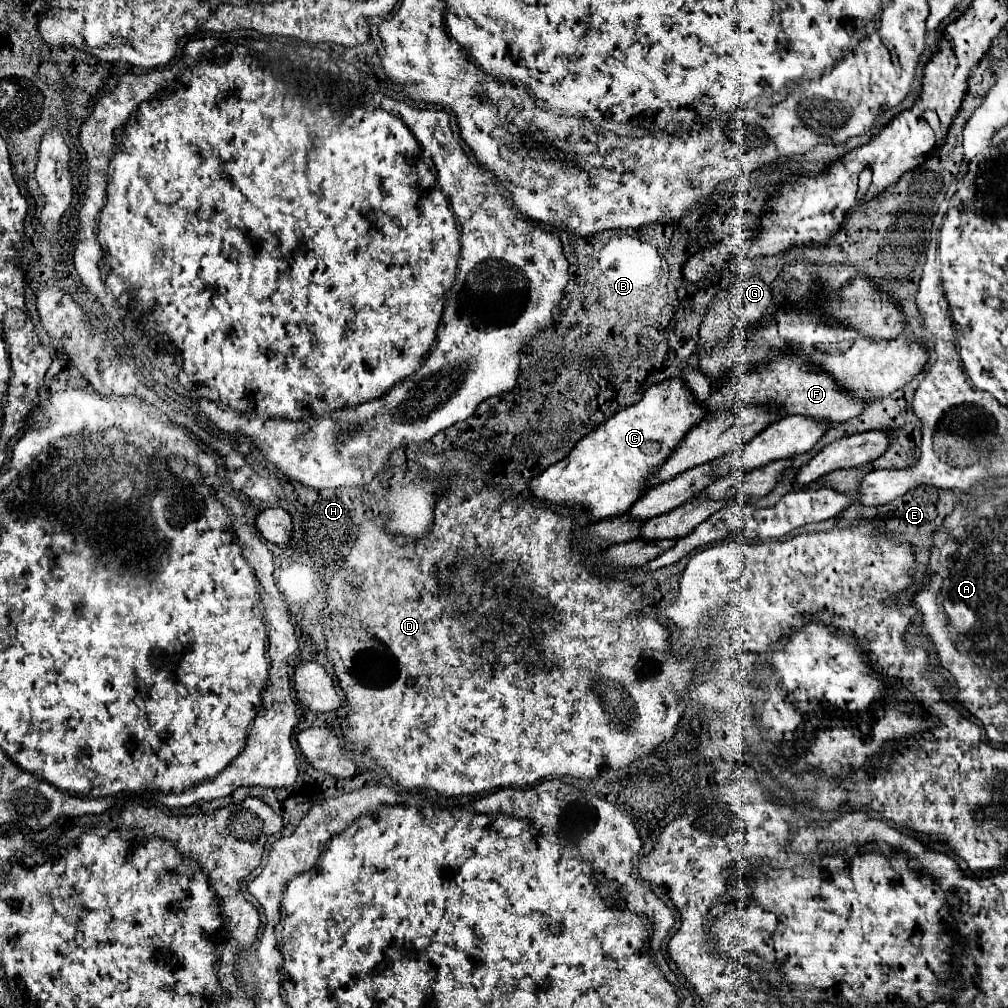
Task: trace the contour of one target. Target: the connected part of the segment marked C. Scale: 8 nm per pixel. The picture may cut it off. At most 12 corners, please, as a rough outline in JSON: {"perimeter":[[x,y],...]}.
{"perimeter":[[644,391],[532,479],[536,497],[628,513],[706,411]]}

